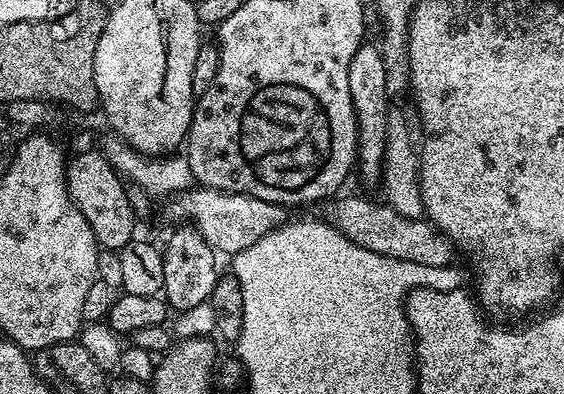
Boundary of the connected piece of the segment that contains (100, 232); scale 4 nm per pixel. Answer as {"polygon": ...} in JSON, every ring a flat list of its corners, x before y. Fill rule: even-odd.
{"polygon":[[97,149,75,153,73,157,69,159,66,167,66,187,70,199,76,204,76,208,80,208,84,220,88,220,94,239,98,241,101,249,122,250,124,244,128,244,135,237,136,221,134,209,125,195,126,184,123,177,113,170]]}

